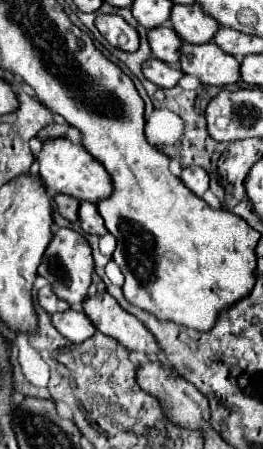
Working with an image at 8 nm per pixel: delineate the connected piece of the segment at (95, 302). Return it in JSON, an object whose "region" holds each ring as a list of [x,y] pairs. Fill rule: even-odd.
{"region":[[[108,292],[88,296],[82,304],[84,314],[102,334],[116,338],[128,350],[138,350],[144,354],[160,354],[160,346],[156,344],[152,332],[136,316],[122,310],[122,306],[116,304],[116,300]]]}

